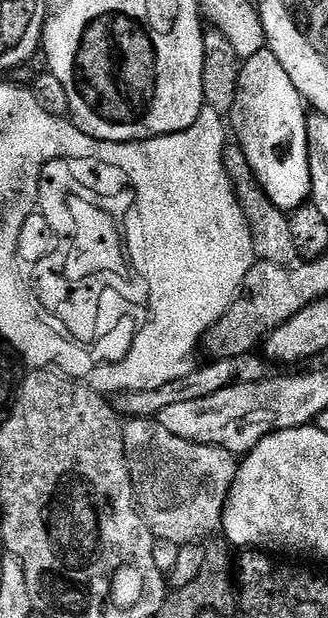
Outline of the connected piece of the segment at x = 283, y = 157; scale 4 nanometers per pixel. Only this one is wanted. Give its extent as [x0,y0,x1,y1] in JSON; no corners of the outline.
[231,48,310,212]

